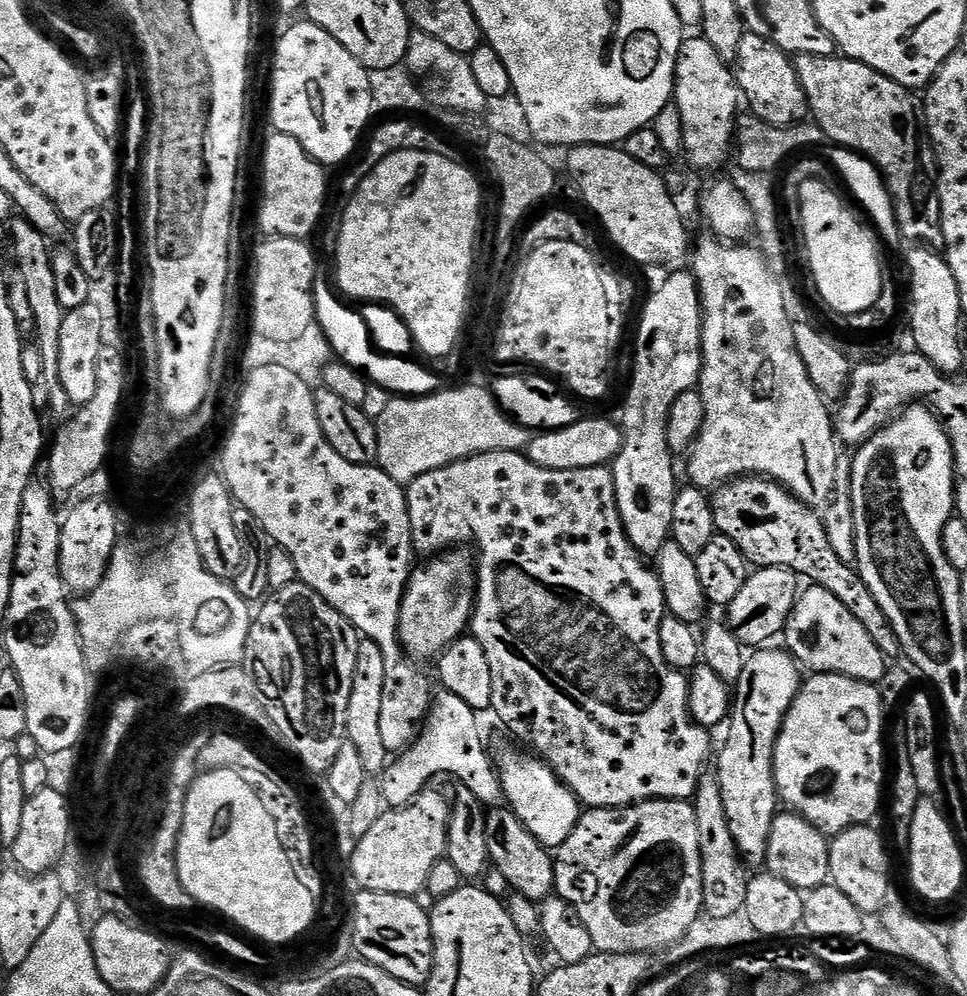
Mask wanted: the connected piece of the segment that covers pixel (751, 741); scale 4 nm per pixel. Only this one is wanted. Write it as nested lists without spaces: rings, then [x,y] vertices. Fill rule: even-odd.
[[[776,646],[753,651],[744,661],[742,678],[738,678],[734,685],[730,713],[732,729],[720,752],[720,761],[714,768],[714,775],[722,790],[722,806],[726,806],[726,818],[730,822],[730,834],[734,834],[736,849],[749,865],[758,866],[764,864],[770,842],[770,826],[778,814],[778,793],[772,769],[776,739],[784,715],[790,710],[802,683],[801,665],[787,651],[779,652],[772,647]]]

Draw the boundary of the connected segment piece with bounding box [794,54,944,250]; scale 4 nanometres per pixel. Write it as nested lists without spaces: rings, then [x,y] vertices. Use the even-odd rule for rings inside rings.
[[[802,54],[801,56],[795,57],[794,63],[796,65],[796,73],[798,78],[802,82],[802,90],[806,94],[808,99],[808,107],[811,115],[814,117],[815,123],[818,124],[821,130],[824,132],[825,137],[833,145],[849,149],[854,152],[859,152],[861,156],[872,161],[876,165],[886,187],[889,196],[892,197],[892,209],[896,212],[896,224],[900,227],[900,235],[905,241],[909,240],[909,245],[912,246],[923,246],[931,248],[933,250],[943,249],[944,246],[944,231],[940,225],[939,215],[932,214],[932,216],[920,216],[920,212],[916,209],[916,151],[920,148],[920,136],[922,140],[922,128],[921,128],[921,113],[918,111],[918,100],[914,97],[913,89],[902,86],[898,82],[894,82],[886,74],[882,74],[878,70],[874,70],[870,66],[866,66],[862,62],[857,60],[849,60],[847,56],[843,54],[837,54],[834,56],[819,56],[818,54]]]

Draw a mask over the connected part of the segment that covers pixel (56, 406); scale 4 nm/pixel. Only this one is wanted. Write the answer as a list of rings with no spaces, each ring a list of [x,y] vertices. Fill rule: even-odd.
[[[23,218],[15,219],[10,226],[10,240],[14,242],[14,256],[16,258],[16,268],[22,272],[27,283],[28,297],[34,312],[37,324],[36,344],[40,357],[42,358],[43,374],[41,385],[48,402],[56,414],[64,414],[71,411],[72,405],[69,402],[69,395],[66,394],[65,387],[62,386],[60,376],[61,362],[61,330],[64,321],[65,311],[58,302],[56,294],[56,278],[52,268],[52,252],[47,237],[38,231],[28,220]]]

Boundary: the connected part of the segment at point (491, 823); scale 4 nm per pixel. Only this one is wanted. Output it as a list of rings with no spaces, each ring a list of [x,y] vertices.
[[[507,807],[491,809],[485,815],[486,844],[491,867],[502,873],[502,878],[510,882],[513,893],[524,895],[527,899],[541,902],[553,895],[556,886],[556,865],[549,849],[526,830],[526,826]]]

